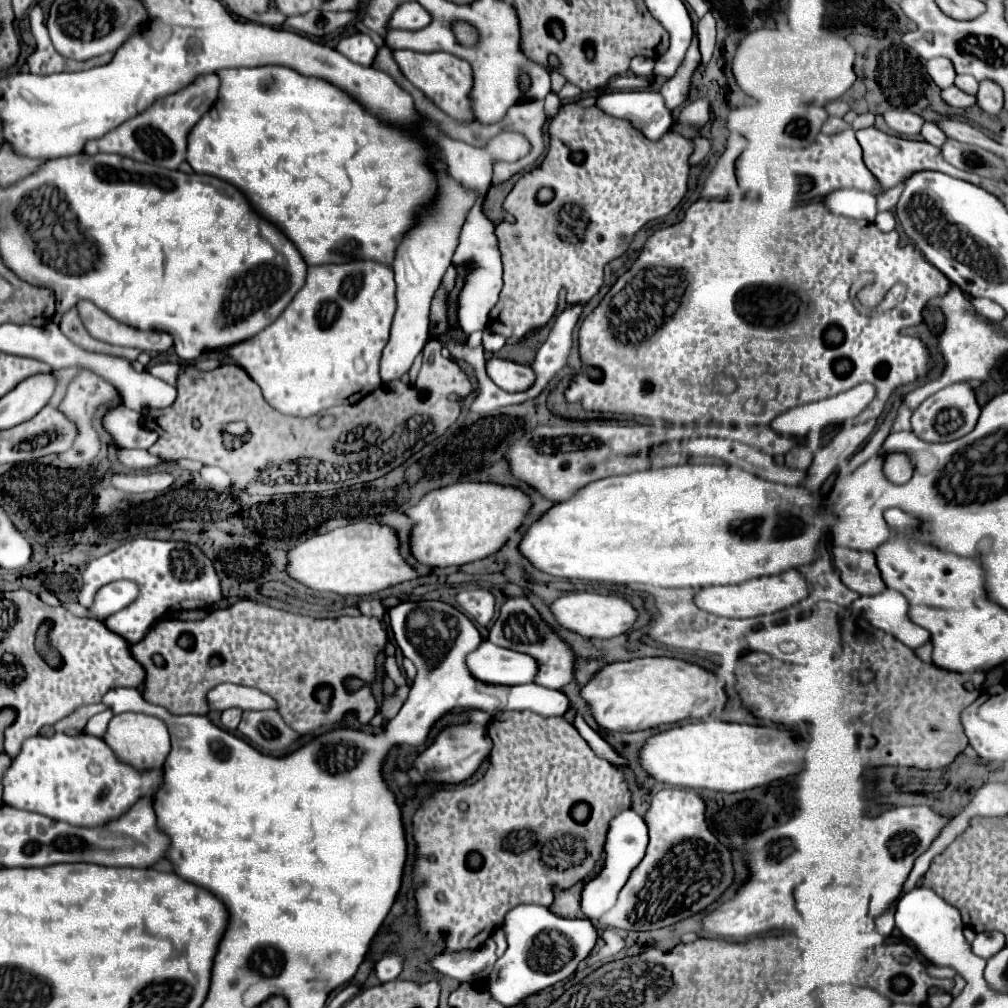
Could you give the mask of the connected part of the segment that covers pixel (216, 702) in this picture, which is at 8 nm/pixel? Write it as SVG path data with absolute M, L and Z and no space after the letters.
M218 684L208 692L210 710L224 712L228 708L240 710L276 710L278 704L268 694L256 688L246 688L238 684Z

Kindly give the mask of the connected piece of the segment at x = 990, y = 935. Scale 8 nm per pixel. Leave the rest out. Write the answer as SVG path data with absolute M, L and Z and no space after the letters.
M982 932L976 934L976 940L972 942L972 952L980 958L994 956L1004 946L1004 934L1002 932Z

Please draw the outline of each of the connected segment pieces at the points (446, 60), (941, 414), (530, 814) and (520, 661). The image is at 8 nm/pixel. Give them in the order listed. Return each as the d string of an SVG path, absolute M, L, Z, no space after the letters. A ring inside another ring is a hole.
M394 50L392 52L396 64L400 66L402 74L418 88L422 90L440 110L444 110L450 118L458 122L474 122L474 108L472 108L472 86L474 86L474 74L472 66L446 52L412 52L412 50Z
M952 384L926 398L926 402L914 410L910 424L912 432L924 442L952 442L974 430L978 416L980 416L980 406L976 404L974 390L968 384Z
M500 712L496 714L488 724L488 734L494 742L490 752L490 768L486 774L474 782L472 786L460 784L452 790L432 790L416 810L412 818L412 830L416 840L416 860L418 864L412 868L412 884L414 884L414 896L416 896L416 920L418 928L424 936L424 940L432 944L440 944L444 952L460 952L460 950L476 950L480 948L490 934L502 926L502 920L508 910L512 910L518 904L540 904L550 906L554 902L554 888L570 888L576 882L582 882L596 866L596 862L602 858L602 848L606 840L606 828L612 816L618 812L630 808L630 790L624 782L622 772L618 772L614 766L610 766L608 760L598 758L594 750L588 746L588 742L578 734L574 726L570 726L564 718L544 718L534 712ZM586 802L592 806L590 818L584 824L578 824L572 820L570 810L574 804ZM460 804L466 804L466 812L460 810ZM480 932L484 932L484 938L476 938Z
M484 640L476 650L466 656L468 672L486 684L528 684L534 680L536 664L530 656L510 652Z

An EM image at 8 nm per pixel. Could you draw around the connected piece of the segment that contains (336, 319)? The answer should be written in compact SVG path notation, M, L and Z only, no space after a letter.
M354 260L354 262L346 262L346 264L324 264L324 266L310 266L308 268L308 276L306 276L306 282L302 286L302 290L294 296L294 300L286 306L286 310L278 316L278 320L274 320L268 328L264 328L260 334L256 334L254 338L250 340L244 340L240 344L236 344L234 348L222 348L236 364L240 364L250 376L252 380L260 386L266 402L276 408L278 412L282 414L288 414L288 416L300 416L300 418L306 418L306 416L314 416L314 414L320 414L332 406L338 406L338 404L350 404L350 400L360 400L360 396L364 398L366 394L374 392L382 380L380 380L380 356L386 346L390 335L390 322L392 322L392 316L394 316L394 310L396 310L396 298L394 298L394 274L392 274L392 268L388 268L386 264L382 262L376 262L376 260Z

